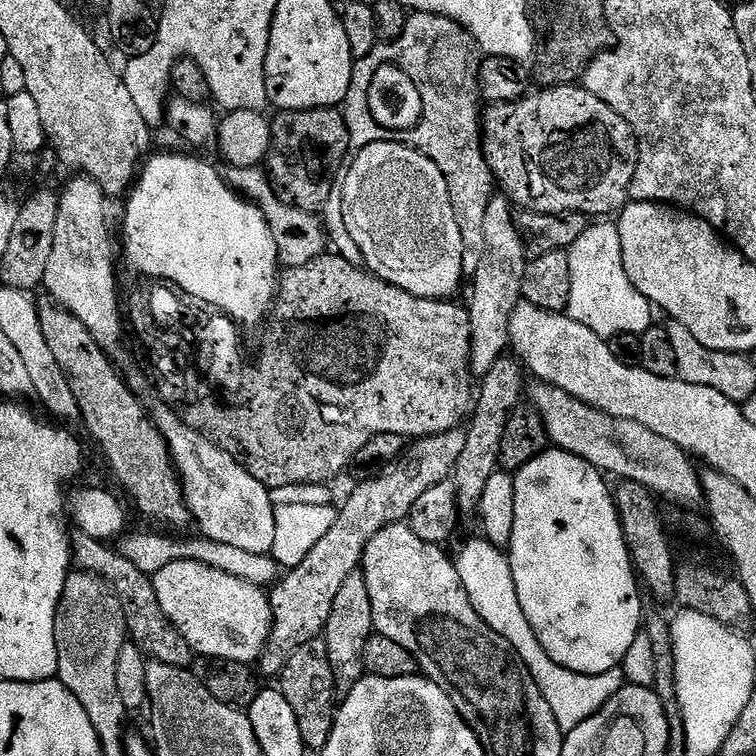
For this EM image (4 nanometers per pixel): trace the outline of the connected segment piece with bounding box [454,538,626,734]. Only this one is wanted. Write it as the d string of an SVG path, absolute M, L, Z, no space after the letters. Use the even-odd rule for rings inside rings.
M487 538L479 539L470 541L460 553L455 553L458 578L462 578L464 589L474 610L478 610L482 622L486 622L490 630L498 630L498 634L502 634L502 638L506 638L506 642L510 642L510 646L518 650L522 662L526 662L530 674L534 674L534 682L538 682L538 690L542 690L546 702L550 702L550 710L554 710L554 718L558 718L558 726L565 734L570 733L578 726L582 726L586 718L598 714L598 710L624 687L626 683L624 670L619 667L600 675L578 674L554 662L554 658L546 654L542 642L538 642L530 622L526 622L522 602L518 602L511 559Z

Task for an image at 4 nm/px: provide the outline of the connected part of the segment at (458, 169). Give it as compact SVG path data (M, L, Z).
M417 12L407 17L404 33L396 41L376 44L366 58L353 63L350 88L342 105L350 135L348 151L355 154L388 136L385 128L370 114L369 90L374 74L383 64L395 64L410 74L422 94L422 118L416 128L397 132L394 138L397 143L415 148L442 170L450 190L454 218L458 218L464 247L462 262L468 274L476 273L478 262L482 262L482 226L486 226L486 206L494 195L494 177L484 156L481 59L476 40L458 22L433 12Z

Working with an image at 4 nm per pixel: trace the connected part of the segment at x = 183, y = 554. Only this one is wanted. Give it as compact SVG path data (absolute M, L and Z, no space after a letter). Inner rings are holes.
M160 530L152 531L156 532L129 531L118 540L118 551L122 554L122 558L134 562L134 566L147 576L158 574L158 570L170 566L170 562L189 560L202 562L202 566L210 566L223 572L232 572L235 576L241 576L244 580L250 580L261 586L275 585L281 579L281 565L277 564L276 559L270 554L249 554L246 550L238 550L238 546L226 546L226 542L214 542L199 534L193 535L193 540L174 540L170 537L173 535Z

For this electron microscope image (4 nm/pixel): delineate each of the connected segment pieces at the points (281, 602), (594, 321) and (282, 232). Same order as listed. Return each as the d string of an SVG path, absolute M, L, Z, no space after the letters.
M455 428L442 434L419 437L415 442L407 445L406 451L395 464L386 466L378 475L370 480L361 480L355 485L356 489L348 496L344 505L339 505L334 526L330 526L329 532L322 537L322 542L314 546L312 553L301 564L289 567L283 573L282 579L271 589L270 599L274 613L274 635L266 645L266 651L258 661L261 673L272 678L279 677L284 671L284 661L291 656L294 649L300 645L317 639L323 633L326 622L330 618L330 610L334 610L334 598L338 598L338 590L342 590L342 582L350 578L350 574L357 571L358 566L364 563L364 551L366 546L386 526L407 521L412 512L414 502L426 494L438 482L449 479L455 473L456 463L466 447L467 431Z
M592 222L588 229L574 242L572 248L567 249L570 258L570 302L567 315L574 318L574 322L582 322L582 326L590 326L594 334L605 338L618 334L637 334L645 332L653 325L653 305L630 282L622 262L622 238L618 234L616 224L612 222Z
M229 167L225 171L224 177L229 187L243 194L249 201L259 204L262 214L274 234L280 263L285 269L306 266L306 262L314 262L314 258L325 255L326 235L321 217L282 202L282 198L278 198L276 191L272 189L272 181L263 167Z

